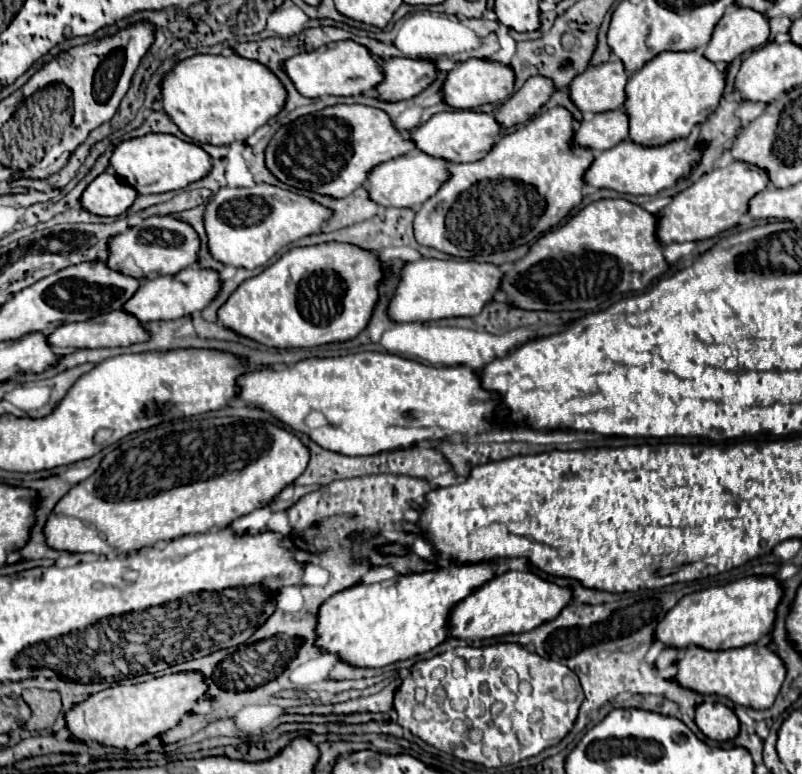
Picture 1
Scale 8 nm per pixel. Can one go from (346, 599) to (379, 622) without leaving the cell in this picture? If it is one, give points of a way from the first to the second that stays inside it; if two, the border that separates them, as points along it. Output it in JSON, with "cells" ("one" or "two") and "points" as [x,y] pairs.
{"cells":"one","points":[[363,627],[378,626]]}

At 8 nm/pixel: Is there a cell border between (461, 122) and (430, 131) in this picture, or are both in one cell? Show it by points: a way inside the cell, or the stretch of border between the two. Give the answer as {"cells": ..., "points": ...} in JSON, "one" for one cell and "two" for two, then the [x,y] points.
{"cells":"one","points":[[445,131]]}

